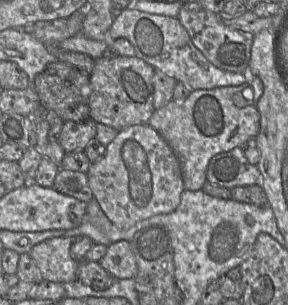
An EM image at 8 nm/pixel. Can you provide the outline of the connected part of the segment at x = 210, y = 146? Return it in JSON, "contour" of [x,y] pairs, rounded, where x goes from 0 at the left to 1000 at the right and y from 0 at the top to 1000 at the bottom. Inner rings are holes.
{"contour":[[[861,226],[840,243],[858,266],[847,275],[670,295],[642,328],[594,328],[538,361],[510,403],[559,443],[618,518],[642,623],[701,623],[719,593],[715,557],[729,521],[837,482],[899,433],[903,374],[889,338],[913,308],[913,272]]]}

